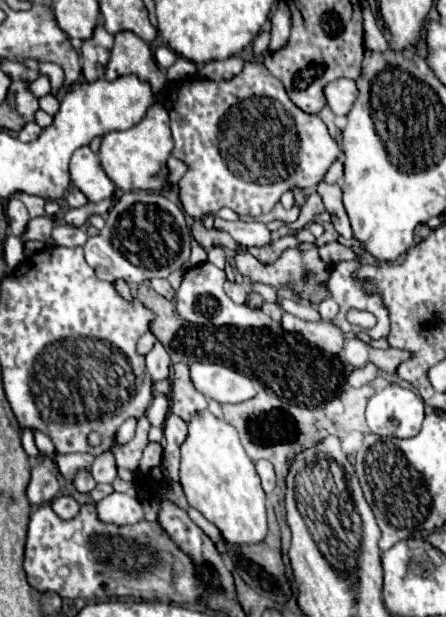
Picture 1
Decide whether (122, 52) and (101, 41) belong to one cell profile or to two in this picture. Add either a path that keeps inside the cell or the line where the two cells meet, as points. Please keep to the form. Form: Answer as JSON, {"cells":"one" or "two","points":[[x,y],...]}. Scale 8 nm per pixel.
{"cells":"two","points":[[103,77],[103,71],[107,66],[107,61],[110,59],[110,52],[114,45],[114,35]]}

